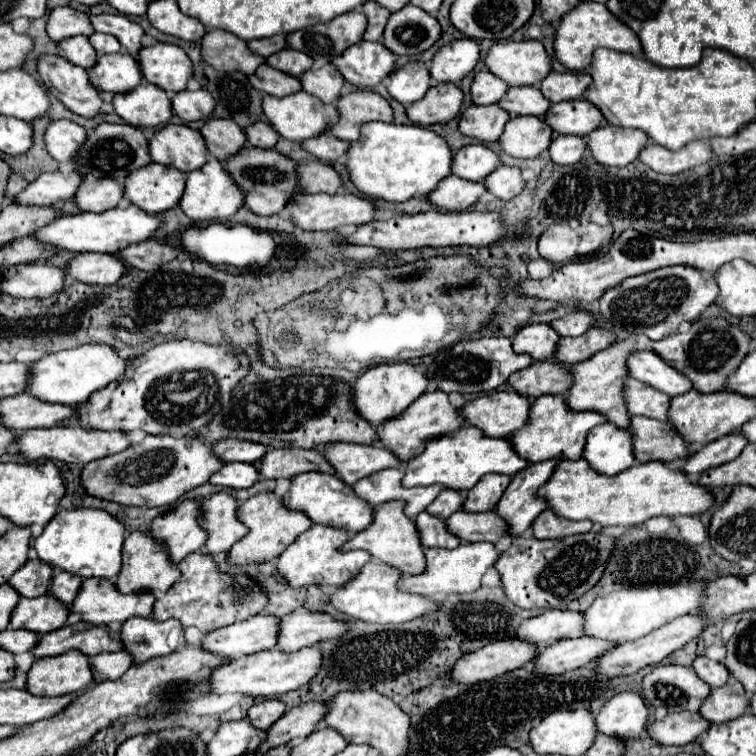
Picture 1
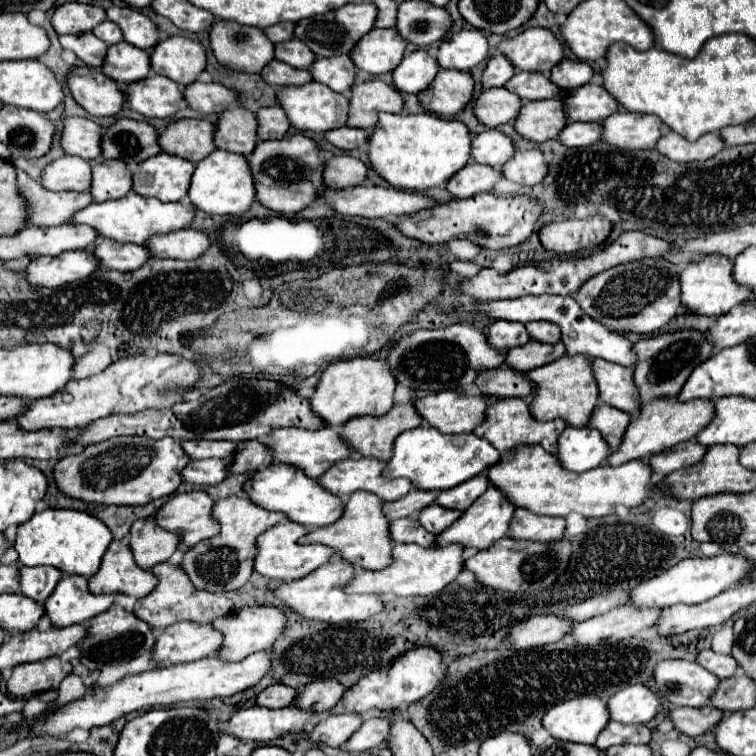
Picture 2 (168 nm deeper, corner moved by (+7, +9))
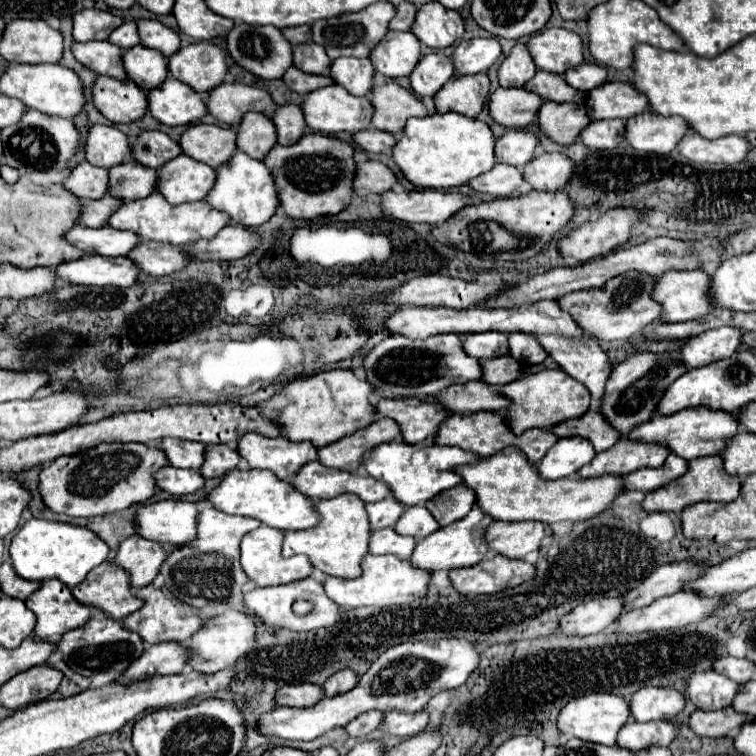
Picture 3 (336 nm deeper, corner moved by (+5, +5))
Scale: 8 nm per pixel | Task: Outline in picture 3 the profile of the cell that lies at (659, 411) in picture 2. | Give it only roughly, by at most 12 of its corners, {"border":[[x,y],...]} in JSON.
{"border":[[621,437],[577,471],[583,479],[625,477],[643,467],[661,467],[661,445]]}

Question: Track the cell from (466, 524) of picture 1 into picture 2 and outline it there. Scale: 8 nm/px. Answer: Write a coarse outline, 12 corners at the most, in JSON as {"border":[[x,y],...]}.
{"border":[[433,503],[421,511],[419,521],[439,535],[455,523],[463,511]]}

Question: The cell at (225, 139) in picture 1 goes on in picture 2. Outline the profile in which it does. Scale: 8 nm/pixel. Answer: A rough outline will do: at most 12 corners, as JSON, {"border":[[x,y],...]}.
{"border":[[227,109],[215,123],[215,145],[251,155],[255,115]]}

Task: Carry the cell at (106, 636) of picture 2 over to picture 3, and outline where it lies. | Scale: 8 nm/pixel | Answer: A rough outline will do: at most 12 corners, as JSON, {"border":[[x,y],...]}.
{"border":[[97,611],[55,647],[83,677],[123,673],[137,633]]}

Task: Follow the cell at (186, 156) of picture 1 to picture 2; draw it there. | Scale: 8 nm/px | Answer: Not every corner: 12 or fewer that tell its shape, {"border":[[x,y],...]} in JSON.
{"border":[[171,121],[157,143],[199,163],[215,151],[213,123]]}

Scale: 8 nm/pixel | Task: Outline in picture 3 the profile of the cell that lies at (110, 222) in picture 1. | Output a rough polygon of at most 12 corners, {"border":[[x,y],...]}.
{"border":[[157,191],[109,219],[171,245],[213,239],[229,215],[207,201],[171,205]]}

